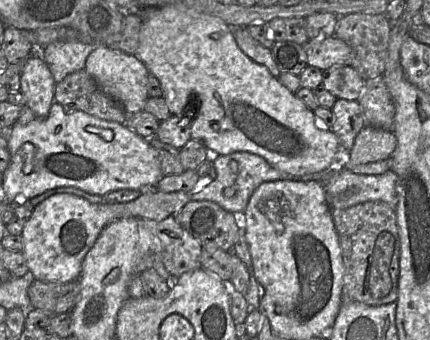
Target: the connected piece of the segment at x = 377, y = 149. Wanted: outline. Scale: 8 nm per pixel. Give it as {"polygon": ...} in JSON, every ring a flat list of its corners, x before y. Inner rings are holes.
{"polygon":[[366,125,355,137,351,150,342,153,343,169,385,160,392,155,396,146,397,139,392,131]]}

